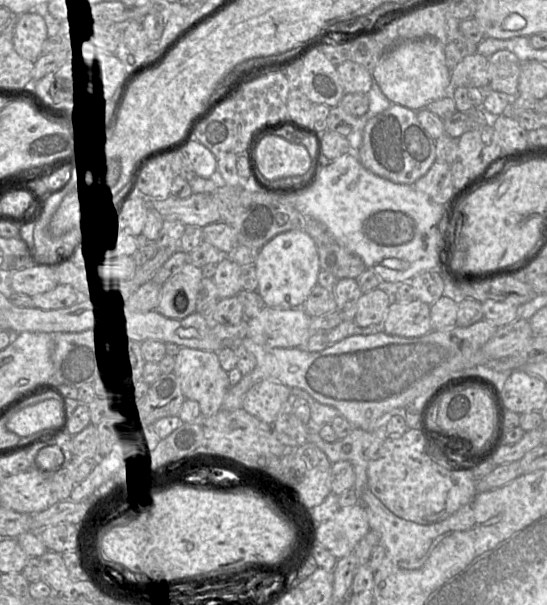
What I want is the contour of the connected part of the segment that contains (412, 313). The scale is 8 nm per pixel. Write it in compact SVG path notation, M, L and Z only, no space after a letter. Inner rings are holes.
M419 300L391 303L383 321L383 331L393 336L414 338L431 330L430 305Z

